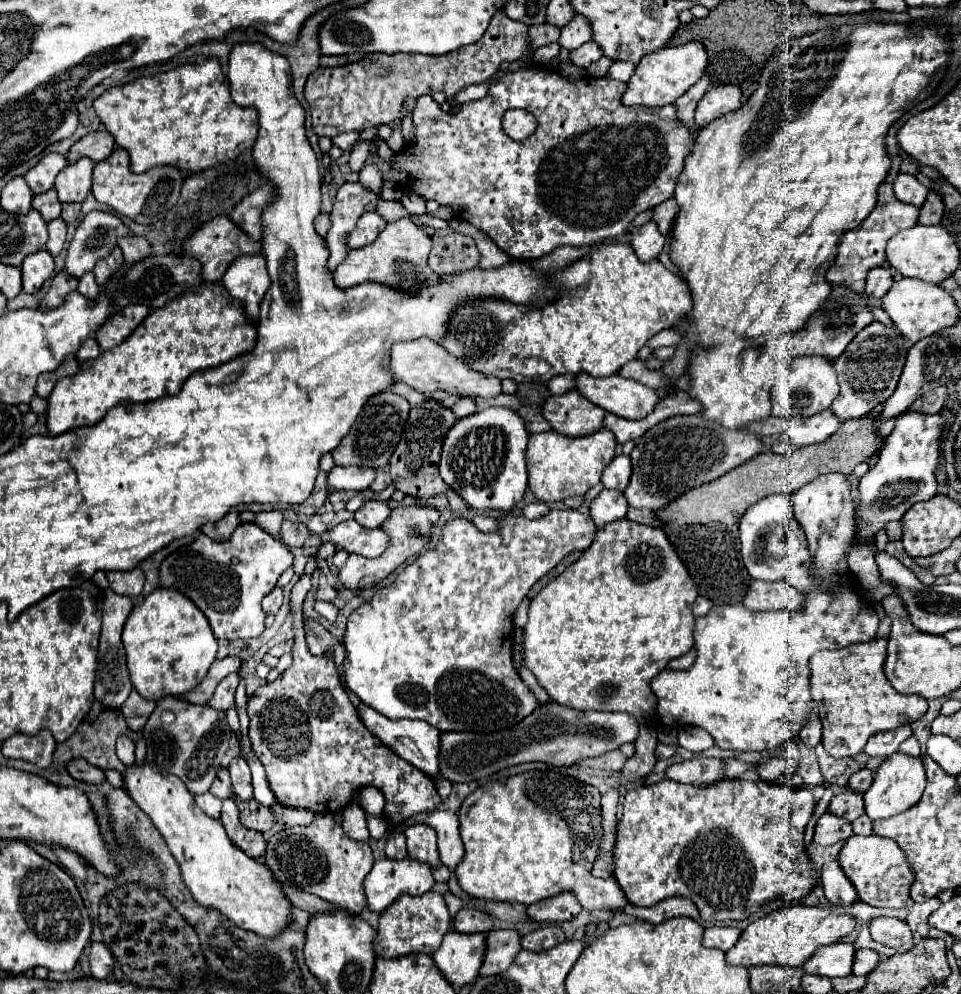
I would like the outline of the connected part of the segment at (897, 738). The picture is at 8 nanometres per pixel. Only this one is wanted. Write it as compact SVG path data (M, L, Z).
M909 724L899 726L899 728L891 730L891 732L877 732L875 736L871 736L871 740L867 742L867 748L863 748L863 752L869 754L869 756L887 758L893 752L897 752L899 750L899 744L903 740L907 740L911 734L913 734L913 730L911 730Z

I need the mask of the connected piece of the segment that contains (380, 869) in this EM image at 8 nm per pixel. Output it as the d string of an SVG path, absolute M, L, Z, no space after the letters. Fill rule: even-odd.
M383 858L373 864L371 872L363 882L367 908L381 914L401 894L423 896L433 888L433 884L435 882L427 864L419 864L411 858L405 858L401 862Z

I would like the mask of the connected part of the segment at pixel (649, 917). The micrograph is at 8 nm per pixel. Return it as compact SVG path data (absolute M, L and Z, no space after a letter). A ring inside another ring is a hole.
M671 898L671 900L663 900L651 908L639 908L633 904L627 904L627 908L623 908L625 914L635 916L639 920L651 922L651 924L659 924L665 922L669 918L677 918L677 916L687 916L693 920L699 920L699 912L695 906L689 904L689 900L683 898Z

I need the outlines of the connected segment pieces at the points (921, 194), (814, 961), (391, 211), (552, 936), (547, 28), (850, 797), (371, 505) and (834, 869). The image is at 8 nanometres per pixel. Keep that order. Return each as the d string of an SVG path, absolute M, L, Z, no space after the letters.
M901 172L895 182L893 182L893 190L895 190L895 196L901 200L901 202L907 202L907 204L913 204L913 206L921 206L923 204L923 198L927 196L927 188L911 174L905 174Z
M831 944L831 948L821 948L803 964L803 970L807 974L819 974L827 978L835 976L849 976L853 970L855 960L855 948L851 944Z
M381 200L377 204L377 212L383 214L383 218L387 222L395 222L395 220L399 220L403 216L409 216L409 212L405 210L405 206L401 202L387 202L387 200Z
M547 926L541 930L535 930L521 938L521 946L525 950L549 950L565 940L565 934L559 926Z
M545 22L545 24L537 24L537 26L531 26L529 28L529 36L531 36L531 44L533 44L533 50L537 50L539 46L545 46L549 42L557 42L559 40L559 34L561 34L561 28Z
M843 788L841 792L837 792L829 804L829 812L835 816L841 816L849 822L853 822L855 818L865 814L865 806L863 806L863 792L857 792L853 788Z
M367 500L357 512L355 512L355 520L359 524L363 524L365 528L377 528L381 526L391 514L389 502L383 500Z
M829 862L821 868L821 886L831 906L851 908L853 902L857 902L855 886L847 880L845 872L839 868L837 862Z

